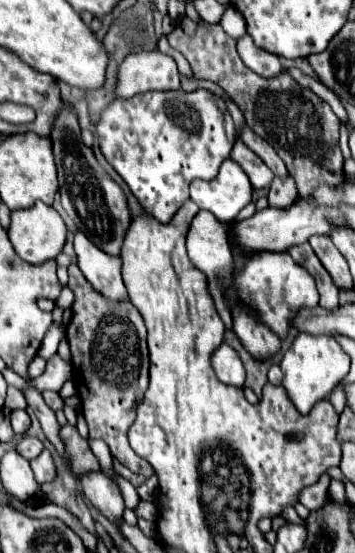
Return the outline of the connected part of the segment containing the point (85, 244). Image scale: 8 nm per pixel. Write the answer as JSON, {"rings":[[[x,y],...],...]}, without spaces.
{"rings":[[[76,233],[74,249],[78,255],[80,271],[98,293],[102,293],[106,299],[116,303],[130,301],[126,295],[126,285],[122,283],[120,257],[106,255],[102,249],[90,243],[84,233]]]}

